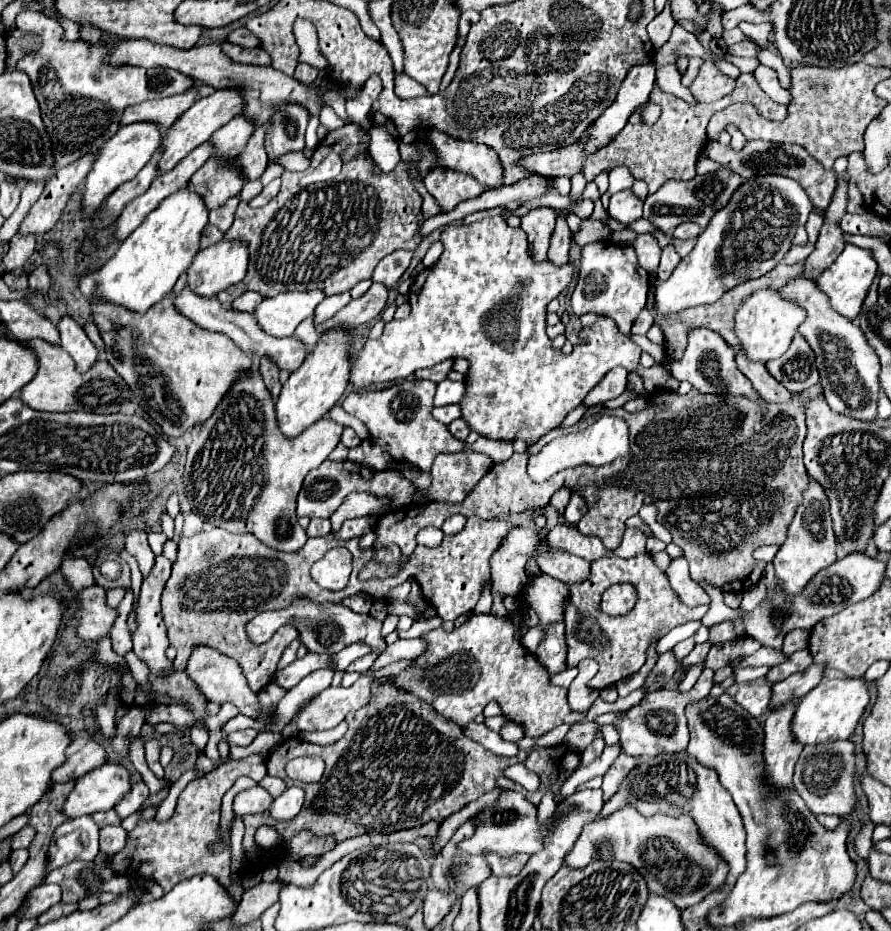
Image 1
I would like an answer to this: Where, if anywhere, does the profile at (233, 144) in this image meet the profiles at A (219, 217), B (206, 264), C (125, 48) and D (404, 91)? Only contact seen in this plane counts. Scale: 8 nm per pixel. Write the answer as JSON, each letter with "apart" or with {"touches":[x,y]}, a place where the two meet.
{"A":"apart","B":"apart","C":{"touches":[250,120]},"D":"apart"}

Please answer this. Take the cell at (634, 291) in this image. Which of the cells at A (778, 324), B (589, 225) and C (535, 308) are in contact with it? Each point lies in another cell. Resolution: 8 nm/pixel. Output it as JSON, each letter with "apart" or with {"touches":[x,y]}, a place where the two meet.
{"A":"apart","B":{"touches":[595,241]},"C":{"touches":[616,324]}}

